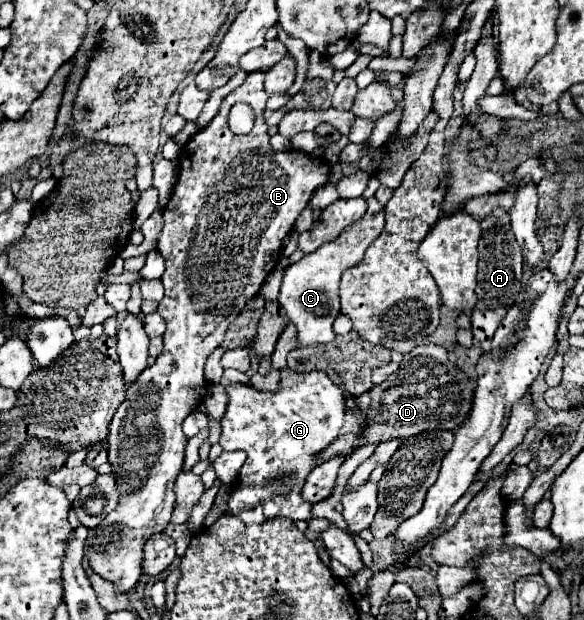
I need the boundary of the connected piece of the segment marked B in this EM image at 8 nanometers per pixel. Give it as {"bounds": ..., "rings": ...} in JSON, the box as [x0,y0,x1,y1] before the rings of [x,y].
{"bounds":[84,72,330,592],"rings":[[[250,72],[244,84],[224,98],[210,124],[198,130],[196,136],[182,148],[180,178],[174,186],[170,202],[162,210],[164,228],[158,238],[158,252],[166,260],[166,270],[160,278],[166,294],[158,304],[158,314],[166,322],[164,350],[140,376],[140,390],[152,390],[152,394],[160,394],[160,398],[136,398],[136,388],[130,388],[130,394],[118,406],[108,432],[108,462],[120,492],[118,506],[96,528],[88,530],[84,544],[84,554],[90,560],[92,570],[114,582],[116,588],[124,592],[134,588],[142,574],[144,542],[152,534],[164,532],[170,522],[176,498],[174,482],[182,472],[184,448],[188,444],[188,438],[182,432],[182,422],[198,404],[202,404],[210,388],[204,376],[204,362],[222,344],[226,328],[232,320],[258,294],[264,278],[276,268],[282,256],[282,242],[292,232],[292,226],[306,208],[312,192],[330,180],[328,162],[308,158],[306,152],[274,152],[272,162],[262,162],[260,138],[254,138],[252,130],[244,136],[232,134],[228,126],[228,112],[236,102],[250,104],[256,114],[256,122],[262,122],[262,96],[268,96],[262,82],[262,72]]]}

